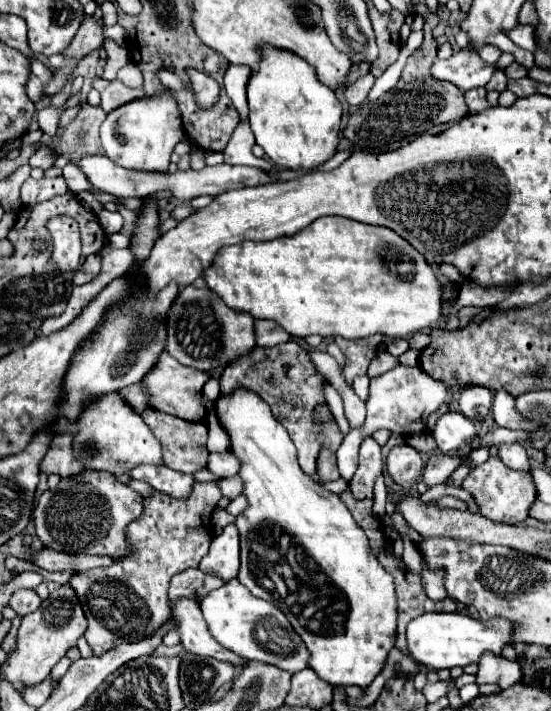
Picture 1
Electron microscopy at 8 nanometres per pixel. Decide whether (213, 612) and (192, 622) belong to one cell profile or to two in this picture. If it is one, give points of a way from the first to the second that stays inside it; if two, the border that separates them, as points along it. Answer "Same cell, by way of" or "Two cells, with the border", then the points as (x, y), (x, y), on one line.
Two cells, with the border (199, 602), (203, 619), (207, 622), (211, 635), (225, 649), (236, 653), (240, 658), (244, 657), (246, 660)

